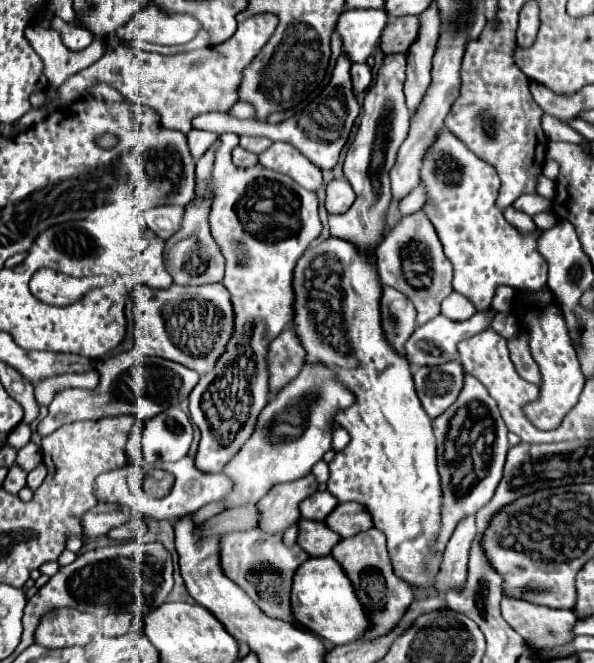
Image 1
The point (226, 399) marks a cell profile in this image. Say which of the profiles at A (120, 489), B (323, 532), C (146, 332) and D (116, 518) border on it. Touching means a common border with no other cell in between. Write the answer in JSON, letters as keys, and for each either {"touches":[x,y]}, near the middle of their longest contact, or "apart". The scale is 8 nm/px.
{"A":{"touches":[204,470]},"B":"apart","C":{"touches":[232,333]},"D":"apart"}

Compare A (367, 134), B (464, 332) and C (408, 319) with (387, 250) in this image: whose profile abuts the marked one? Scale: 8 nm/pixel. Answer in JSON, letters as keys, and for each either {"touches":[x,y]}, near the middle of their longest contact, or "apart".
{"A":{"touches":[381,239]},"B":{"touches":[428,321]},"C":{"touches":[407,297]}}

